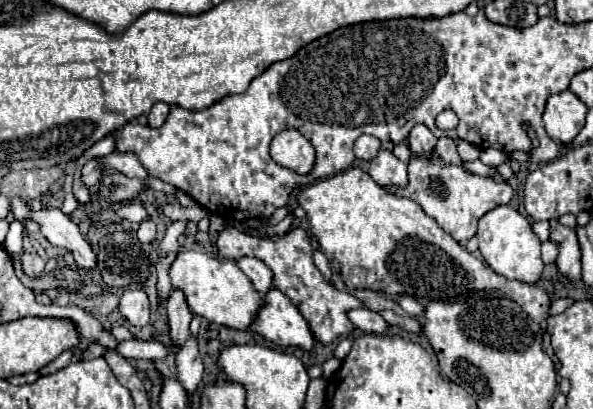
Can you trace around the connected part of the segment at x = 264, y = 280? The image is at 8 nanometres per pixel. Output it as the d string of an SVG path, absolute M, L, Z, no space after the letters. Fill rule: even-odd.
M244 256L244 258L236 260L236 266L250 278L254 290L260 296L264 296L272 288L272 272L270 272L270 268L266 268L266 264L262 264L262 260Z

